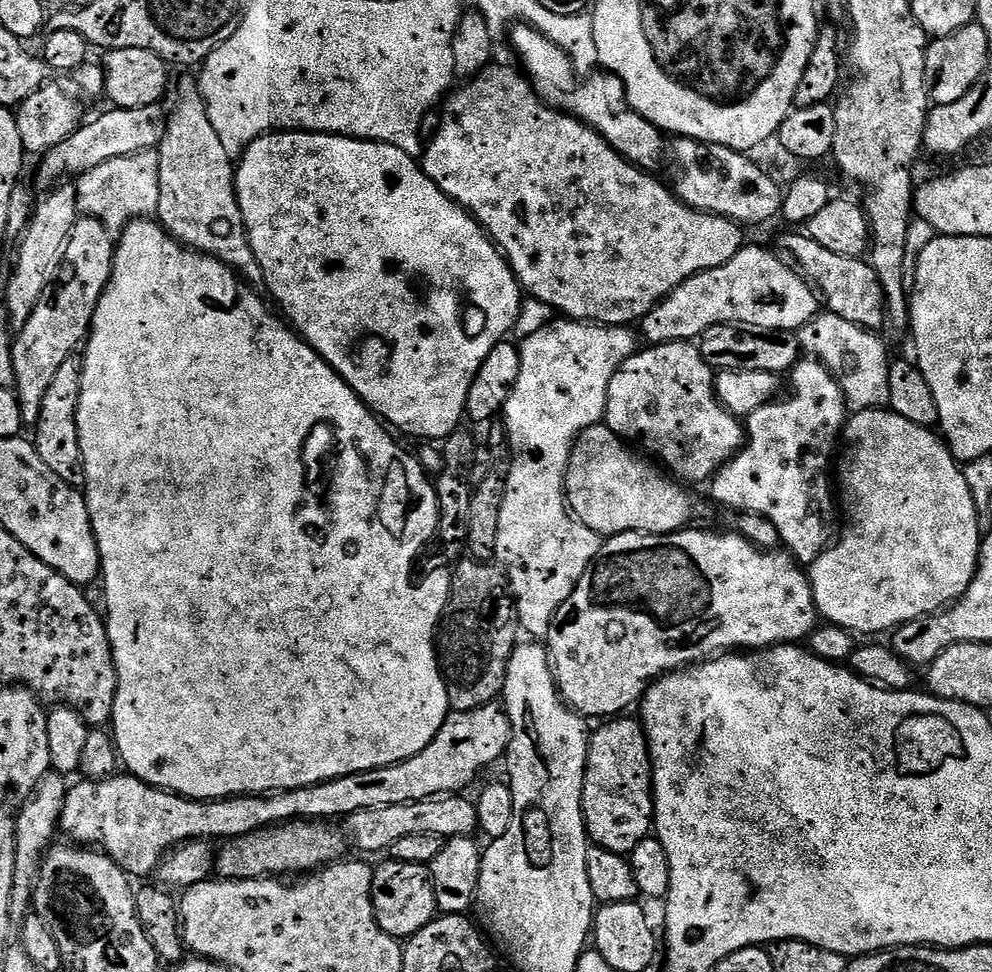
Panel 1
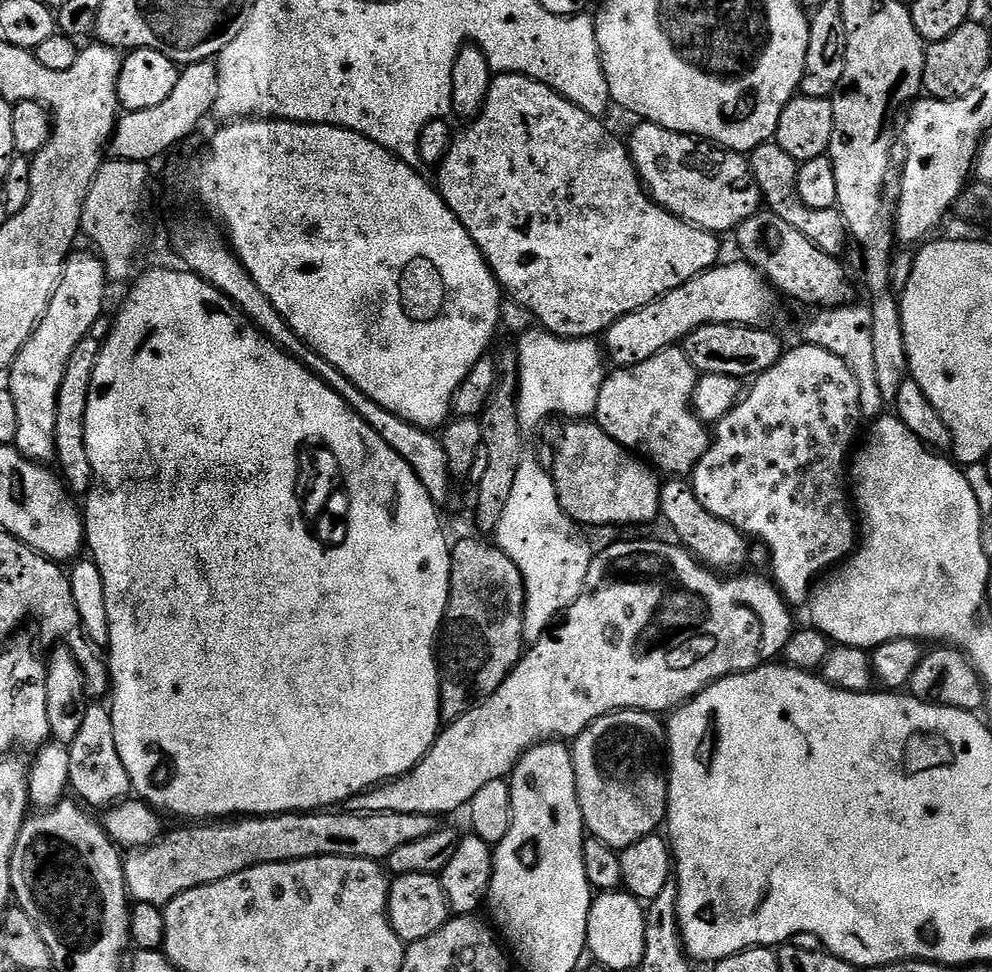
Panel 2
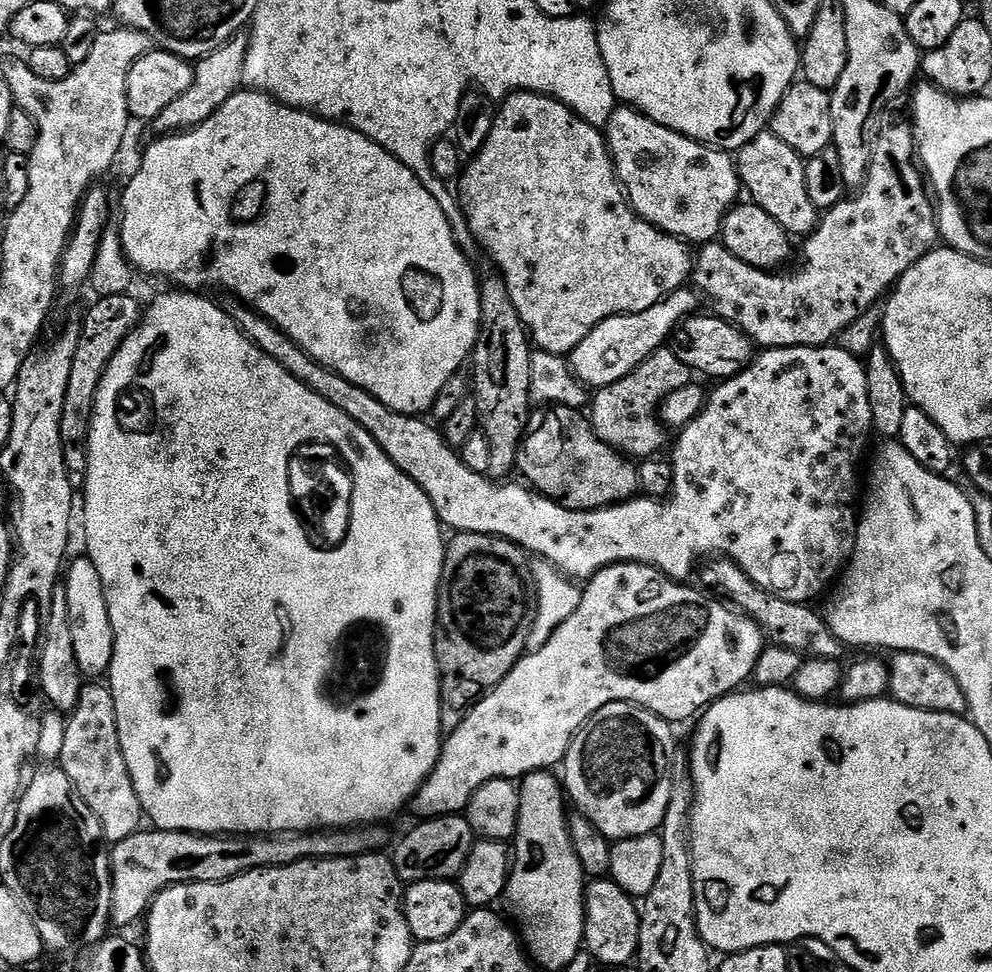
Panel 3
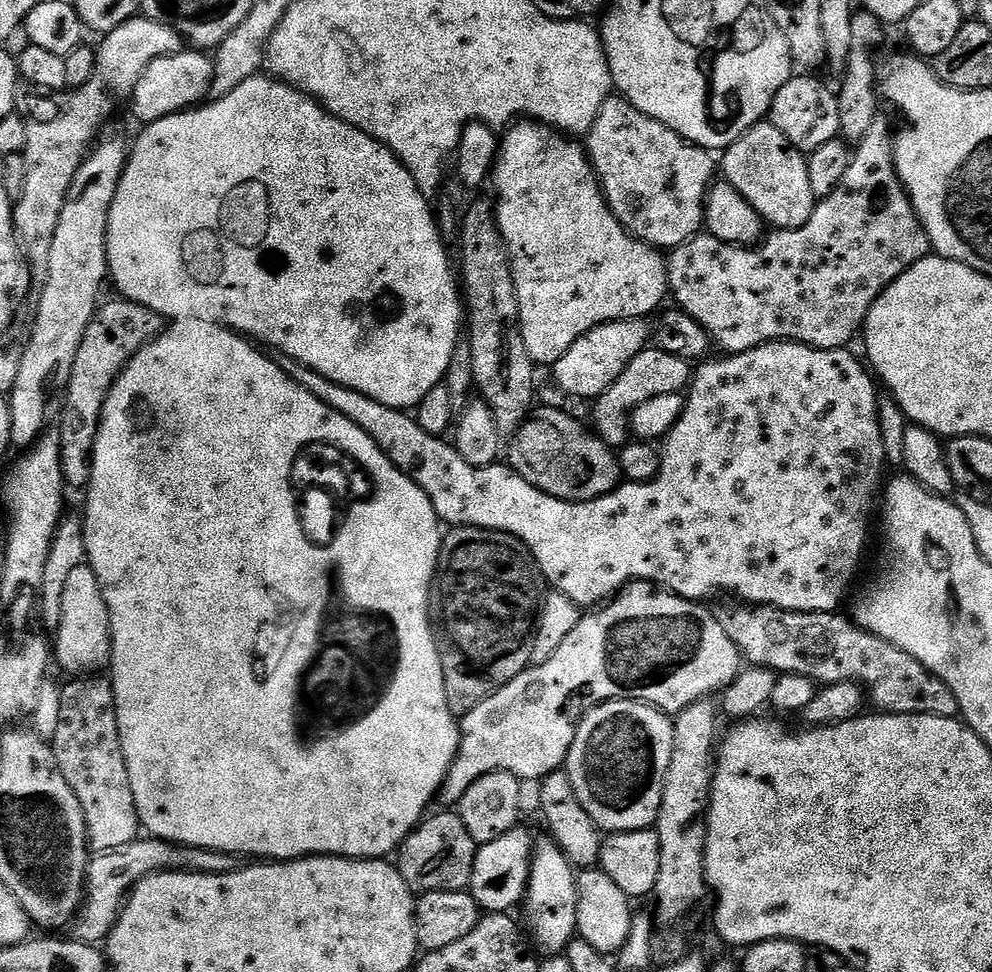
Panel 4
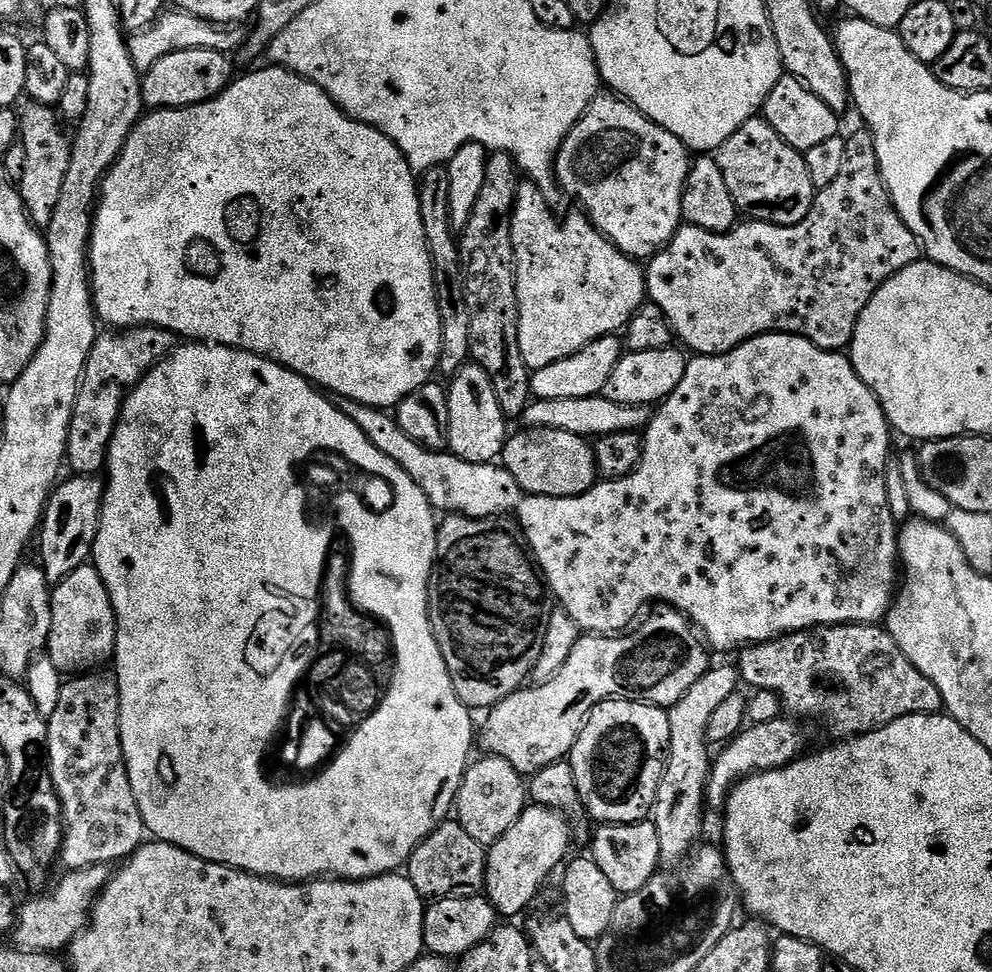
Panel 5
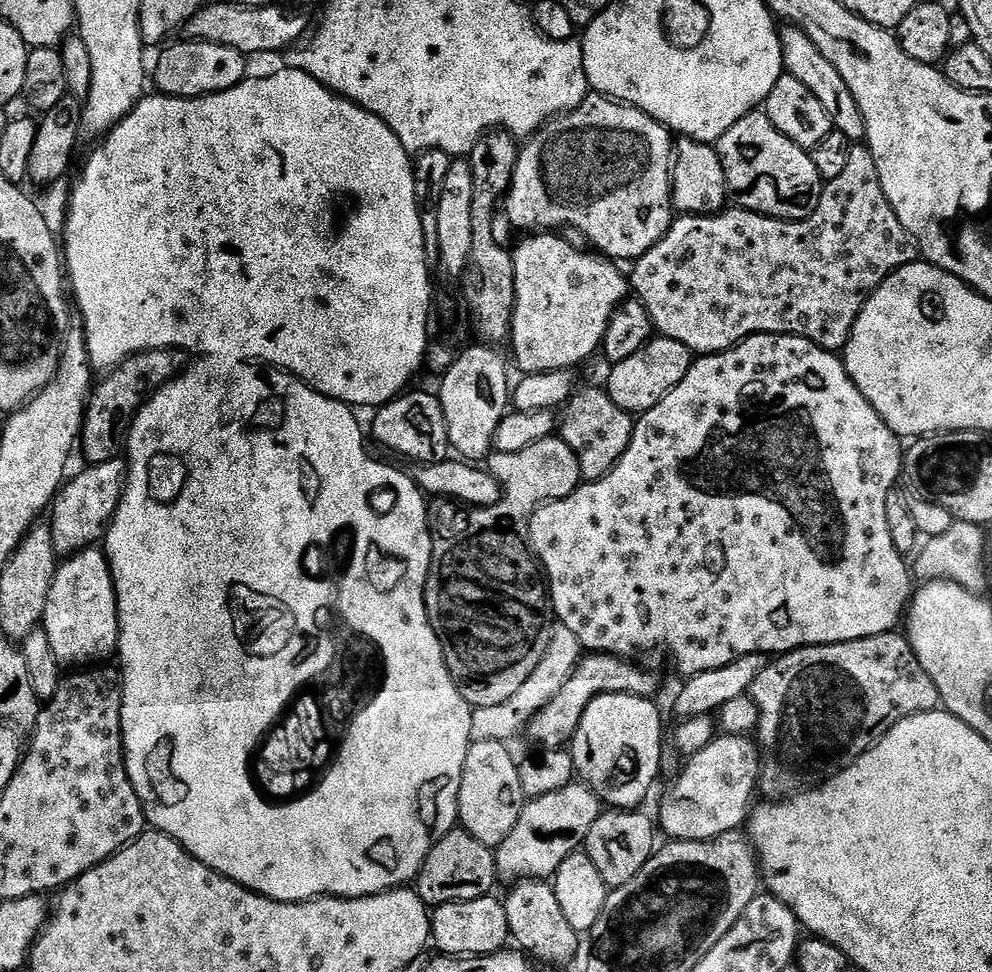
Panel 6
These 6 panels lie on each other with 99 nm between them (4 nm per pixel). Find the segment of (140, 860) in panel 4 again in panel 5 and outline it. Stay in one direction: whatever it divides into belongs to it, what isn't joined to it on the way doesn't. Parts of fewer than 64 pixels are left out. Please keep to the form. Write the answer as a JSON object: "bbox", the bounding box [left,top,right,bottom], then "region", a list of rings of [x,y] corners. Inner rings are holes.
{"bbox":[14,864,110,954],"region":[[[95,864],[89,868],[73,868],[63,873],[65,876],[56,884],[53,892],[36,896],[19,905],[14,925],[15,947],[31,952],[60,954],[72,943],[72,939],[88,927],[90,913],[100,892],[110,879],[110,868],[106,864]]]}

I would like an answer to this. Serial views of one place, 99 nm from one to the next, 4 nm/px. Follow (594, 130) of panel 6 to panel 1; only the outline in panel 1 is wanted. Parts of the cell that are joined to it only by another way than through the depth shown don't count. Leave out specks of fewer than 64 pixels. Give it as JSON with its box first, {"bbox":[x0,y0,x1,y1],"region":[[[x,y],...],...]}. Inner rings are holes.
{"bbox":[674,138,784,226],"region":[[[680,138],[676,143],[676,184],[674,191],[683,204],[696,208],[699,212],[709,212],[715,216],[725,216],[727,220],[735,220],[741,226],[748,224],[764,224],[767,220],[780,216],[780,207],[784,201],[781,185],[776,185],[772,176],[767,176],[751,159],[751,155],[736,152],[721,144],[703,144],[700,140]]]}

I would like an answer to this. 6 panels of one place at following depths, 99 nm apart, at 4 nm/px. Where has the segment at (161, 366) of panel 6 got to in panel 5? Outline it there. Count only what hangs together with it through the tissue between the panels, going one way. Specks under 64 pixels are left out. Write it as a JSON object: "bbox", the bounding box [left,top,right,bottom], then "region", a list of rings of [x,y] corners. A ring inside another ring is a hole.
{"bbox":[67,324,178,476],"region":[[[146,324],[138,328],[104,330],[97,335],[80,380],[78,398],[68,431],[67,467],[78,476],[94,476],[105,471],[108,447],[129,392],[156,363],[171,356],[178,347],[175,332]]]}

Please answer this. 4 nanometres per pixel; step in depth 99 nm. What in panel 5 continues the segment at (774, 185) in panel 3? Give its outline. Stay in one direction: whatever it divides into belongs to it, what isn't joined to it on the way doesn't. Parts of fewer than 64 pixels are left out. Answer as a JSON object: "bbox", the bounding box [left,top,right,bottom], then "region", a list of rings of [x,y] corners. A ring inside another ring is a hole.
{"bbox":[714,118,818,226],"region":[[[763,118],[746,121],[737,132],[730,134],[730,138],[726,138],[726,142],[722,142],[714,155],[718,170],[722,170],[726,190],[730,190],[730,198],[734,198],[737,209],[745,217],[794,226],[810,214],[818,190],[814,182],[810,182],[810,170],[806,170],[804,157],[795,152]]]}

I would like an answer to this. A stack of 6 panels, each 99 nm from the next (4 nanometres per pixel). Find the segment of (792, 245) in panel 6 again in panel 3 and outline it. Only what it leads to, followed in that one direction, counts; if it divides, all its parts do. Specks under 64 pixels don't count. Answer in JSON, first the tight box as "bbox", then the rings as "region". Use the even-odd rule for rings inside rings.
{"bbox":[690,123,940,349],"region":[[[911,123],[888,124],[885,128],[883,125],[872,145],[870,166],[863,184],[855,194],[821,215],[820,223],[803,241],[804,261],[797,272],[755,268],[742,262],[742,258],[734,258],[723,243],[709,242],[694,256],[690,280],[695,291],[712,303],[711,311],[715,315],[738,325],[752,339],[753,345],[761,349],[831,345],[851,323],[877,305],[896,281],[906,274],[906,270],[910,270],[910,266],[937,247],[940,227],[936,221],[936,206],[918,167],[917,156]]]}

